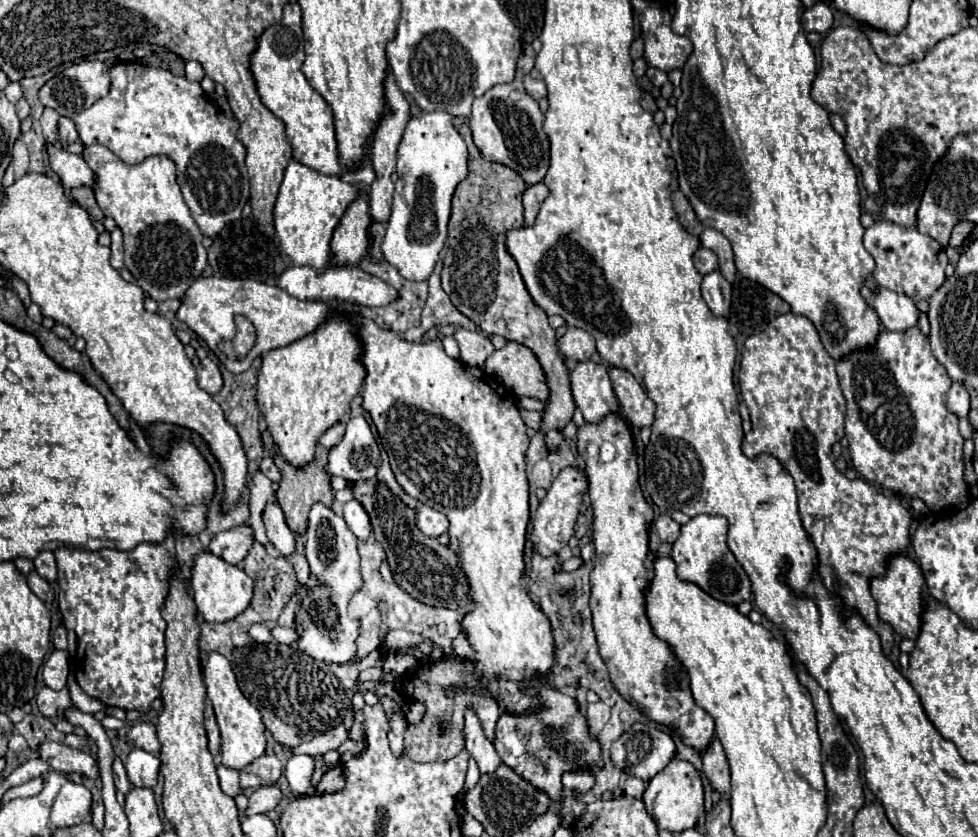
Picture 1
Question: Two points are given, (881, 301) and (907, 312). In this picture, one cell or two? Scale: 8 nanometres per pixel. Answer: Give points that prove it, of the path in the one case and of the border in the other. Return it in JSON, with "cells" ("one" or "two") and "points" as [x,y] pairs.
{"cells":"one","points":[[904,313]]}

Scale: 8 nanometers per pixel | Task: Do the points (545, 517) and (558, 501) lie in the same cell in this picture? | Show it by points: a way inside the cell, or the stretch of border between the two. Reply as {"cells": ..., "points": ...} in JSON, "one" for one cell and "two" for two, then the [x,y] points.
{"cells":"one","points":[[554,510]]}

